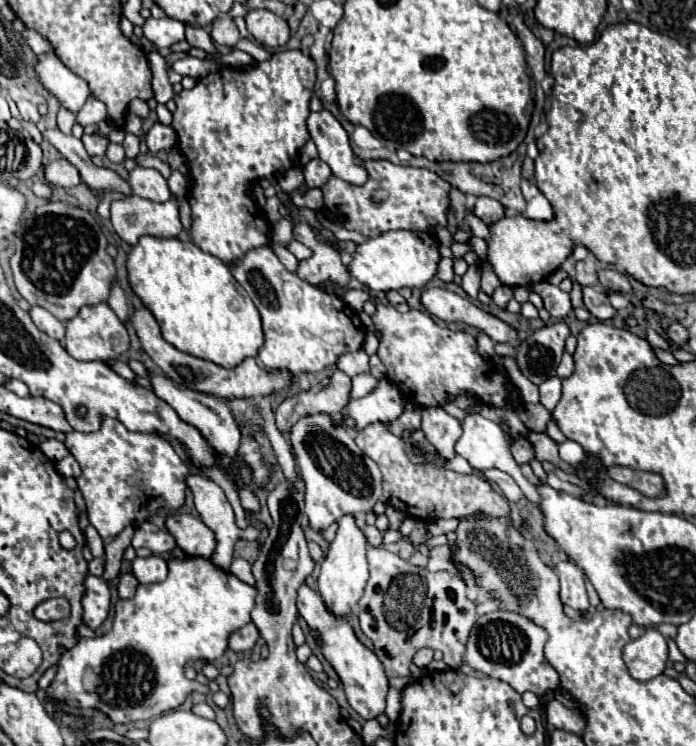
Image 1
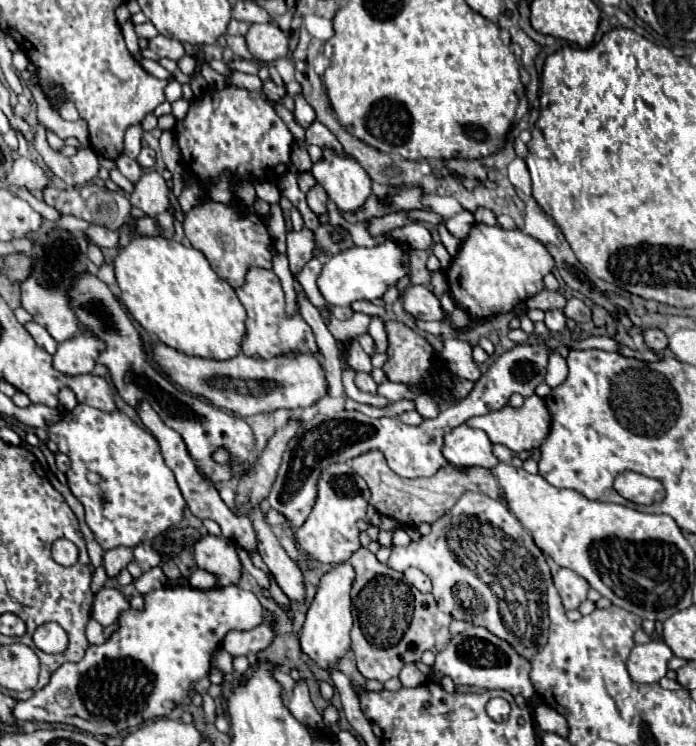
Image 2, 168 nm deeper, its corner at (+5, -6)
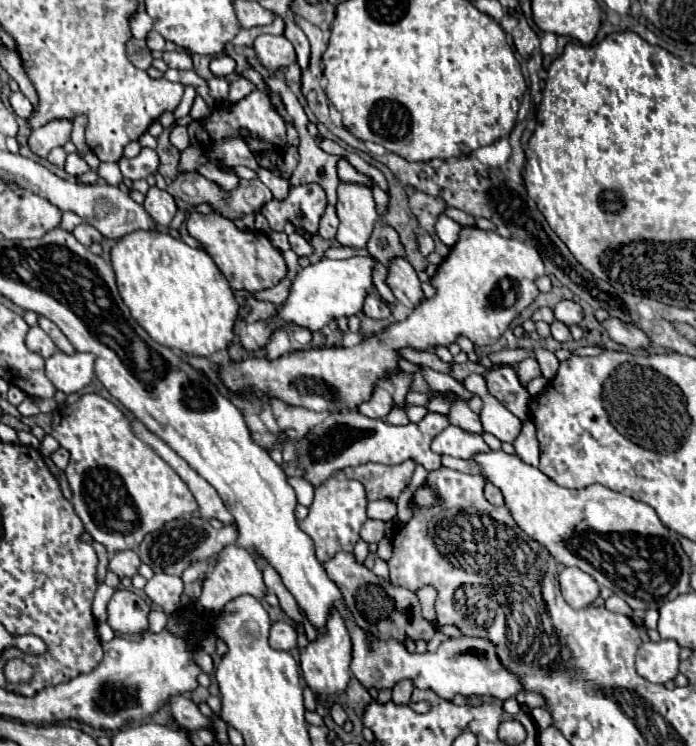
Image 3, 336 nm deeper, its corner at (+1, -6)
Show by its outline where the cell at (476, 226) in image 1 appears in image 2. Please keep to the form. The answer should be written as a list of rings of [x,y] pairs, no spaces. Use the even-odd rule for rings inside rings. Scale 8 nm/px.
[[[462,210],[460,214],[456,214],[456,216],[452,216],[452,218],[446,220],[448,232],[450,232],[454,238],[458,238],[458,240],[464,240],[464,238],[468,236],[472,224],[474,224],[474,216],[472,216],[470,212],[464,212],[464,210]]]

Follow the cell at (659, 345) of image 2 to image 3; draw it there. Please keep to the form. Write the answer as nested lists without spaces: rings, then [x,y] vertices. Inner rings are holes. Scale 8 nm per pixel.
[[[610,318],[606,322],[602,322],[604,328],[608,330],[610,338],[618,344],[624,344],[628,348],[648,348],[650,346],[650,336],[640,330],[638,326],[634,324],[628,324],[628,322],[622,322],[618,318]]]

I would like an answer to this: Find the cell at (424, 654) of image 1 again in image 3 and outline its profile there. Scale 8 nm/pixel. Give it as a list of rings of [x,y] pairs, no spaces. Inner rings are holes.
[[[402,680],[402,682],[398,682],[398,684],[394,686],[392,700],[394,700],[394,702],[400,702],[400,704],[408,704],[412,690],[414,690],[412,680]]]

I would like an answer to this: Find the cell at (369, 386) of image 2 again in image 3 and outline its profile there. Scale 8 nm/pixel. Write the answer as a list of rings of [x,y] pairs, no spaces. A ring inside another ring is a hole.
[[[374,386],[370,400],[362,402],[358,406],[358,410],[364,416],[370,416],[370,418],[386,418],[386,414],[390,412],[392,406],[394,406],[392,394],[388,390],[384,390],[384,388],[380,388],[380,386]]]

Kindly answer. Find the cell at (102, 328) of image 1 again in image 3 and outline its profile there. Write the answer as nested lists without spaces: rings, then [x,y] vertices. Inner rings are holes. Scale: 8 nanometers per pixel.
[[[56,352],[46,360],[46,376],[64,394],[82,390],[94,378],[96,356],[90,352],[74,352],[72,356]]]

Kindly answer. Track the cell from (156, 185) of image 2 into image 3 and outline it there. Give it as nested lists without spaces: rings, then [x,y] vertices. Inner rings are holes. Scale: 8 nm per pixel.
[[[152,186],[148,192],[146,192],[146,200],[144,200],[144,208],[146,212],[152,216],[152,220],[160,226],[168,226],[174,218],[174,214],[178,212],[176,208],[176,202],[174,198],[166,192],[166,190],[160,190],[156,186]]]

